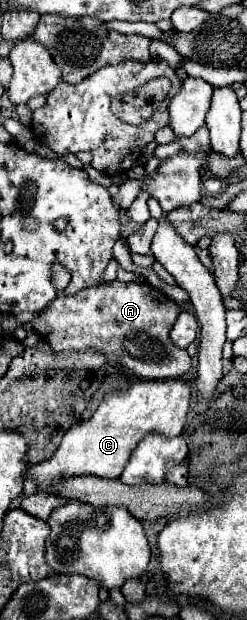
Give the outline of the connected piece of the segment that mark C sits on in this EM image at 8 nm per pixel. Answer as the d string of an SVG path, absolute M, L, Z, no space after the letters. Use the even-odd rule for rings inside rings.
M136 380L130 384L128 390L108 394L88 422L78 422L64 434L52 458L28 468L26 478L36 482L36 492L46 494L52 494L50 486L64 478L74 476L120 478L132 450L144 436L152 432L162 434L166 438L182 434L190 394L192 388L184 380Z

